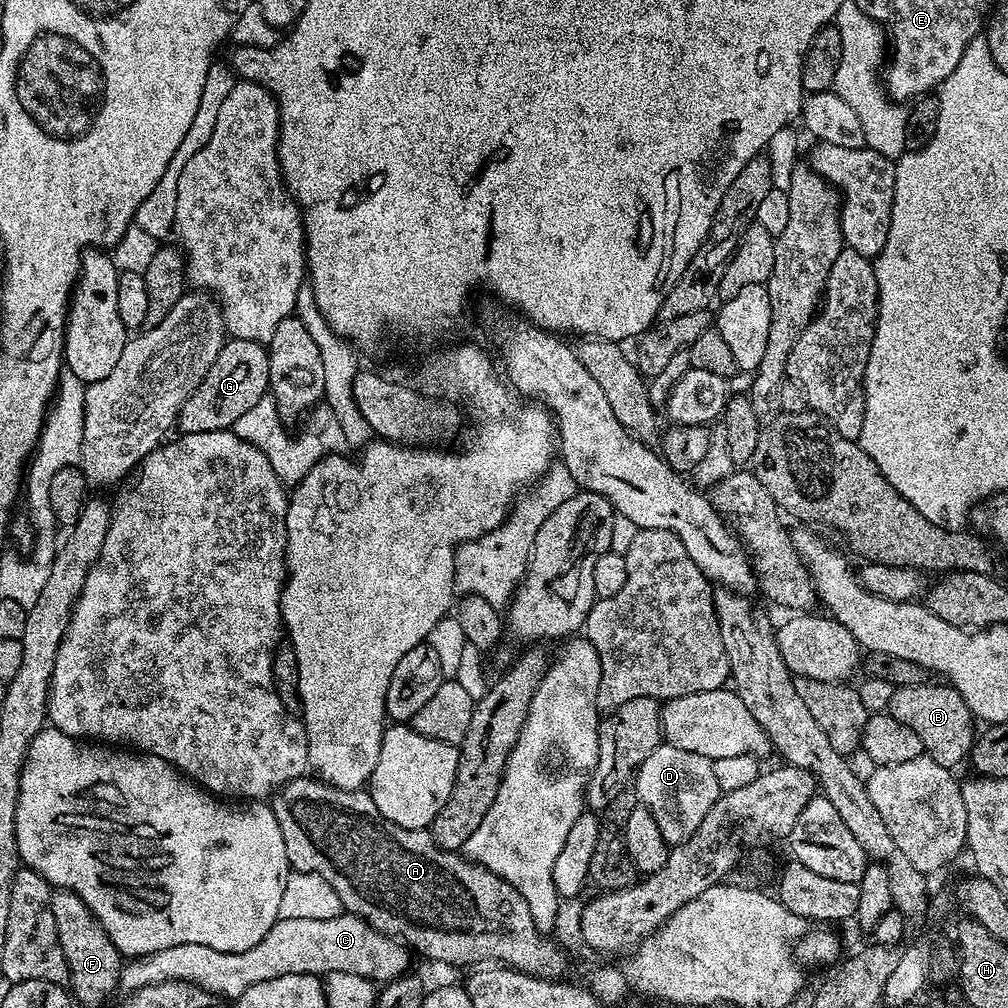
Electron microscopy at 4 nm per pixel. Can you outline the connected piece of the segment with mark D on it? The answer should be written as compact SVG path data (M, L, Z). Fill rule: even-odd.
M665 743L654 749L650 758L636 769L634 791L639 803L654 814L654 820L662 830L662 838L669 846L689 840L698 826L702 826L702 818L710 814L710 806L714 806L722 794L718 778L714 778L712 761L702 754L690 754L690 750L678 750Z

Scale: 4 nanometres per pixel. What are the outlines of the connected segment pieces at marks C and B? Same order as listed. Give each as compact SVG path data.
M341 914L328 919L286 918L270 926L266 938L262 938L258 946L250 946L250 950L223 952L210 946L183 944L129 959L120 970L120 988L131 994L146 986L181 980L192 985L193 989L200 991L201 988L212 996L225 996L228 1002L235 1002L239 996L246 994L246 990L250 990L250 986L258 986L258 982L266 982L270 978L282 978L282 974L345 972L358 974L373 982L397 980L409 971L408 956L409 949L401 941L382 935L360 916Z
M929 682L918 686L898 687L890 692L886 711L904 726L910 727L922 740L925 755L948 769L955 769L963 759L969 757L975 743L975 717L966 706L956 688L948 684Z

